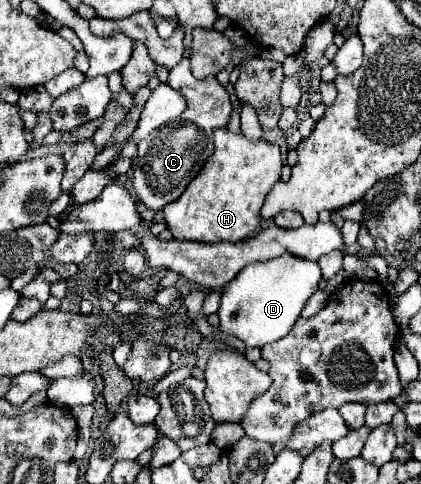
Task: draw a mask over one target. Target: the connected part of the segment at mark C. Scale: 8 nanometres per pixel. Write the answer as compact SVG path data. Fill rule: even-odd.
M184 58L174 70L170 70L168 84L188 100L188 108L180 116L180 122L150 132L138 144L132 182L134 182L136 196L150 210L162 210L166 204L174 202L182 194L182 188L190 184L190 176L196 176L206 164L206 160L212 156L214 130L226 128L232 112L230 96L224 90L224 86L216 78L204 78L204 80L194 78L190 72L188 58Z

